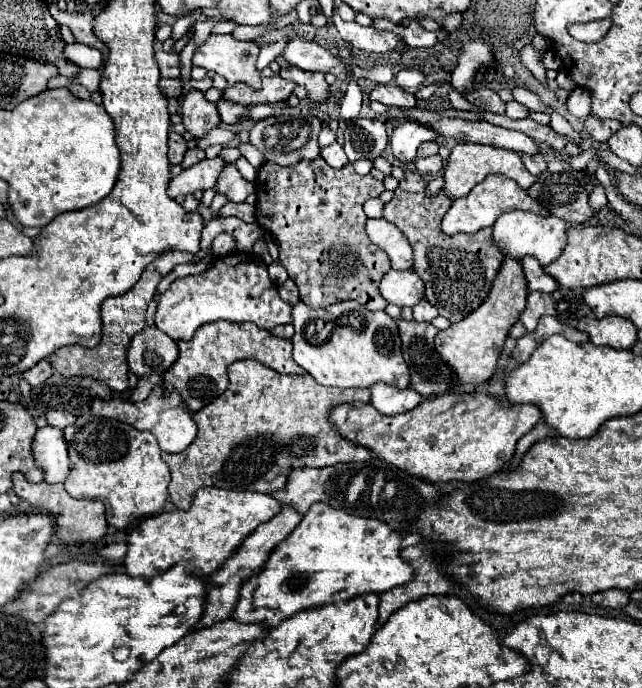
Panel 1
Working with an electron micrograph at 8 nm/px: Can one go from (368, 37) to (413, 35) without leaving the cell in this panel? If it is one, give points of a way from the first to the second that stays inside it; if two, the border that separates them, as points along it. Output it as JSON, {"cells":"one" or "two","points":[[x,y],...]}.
{"cells":"two","points":[[372,25],[385,32],[394,32],[404,40],[408,48]]}

